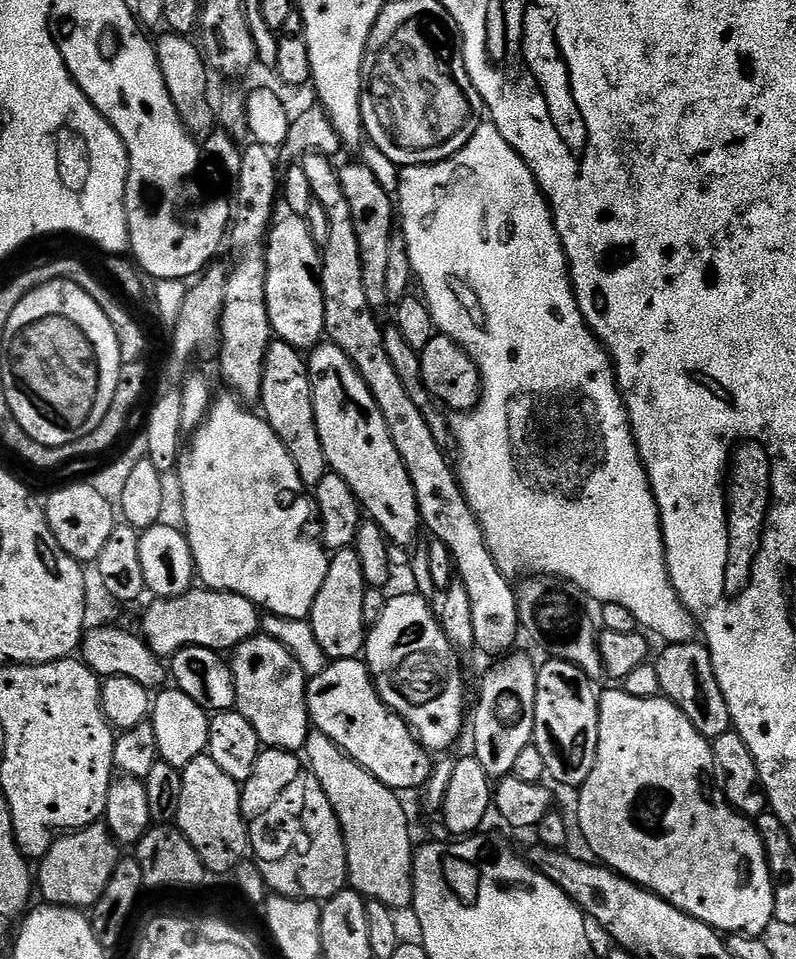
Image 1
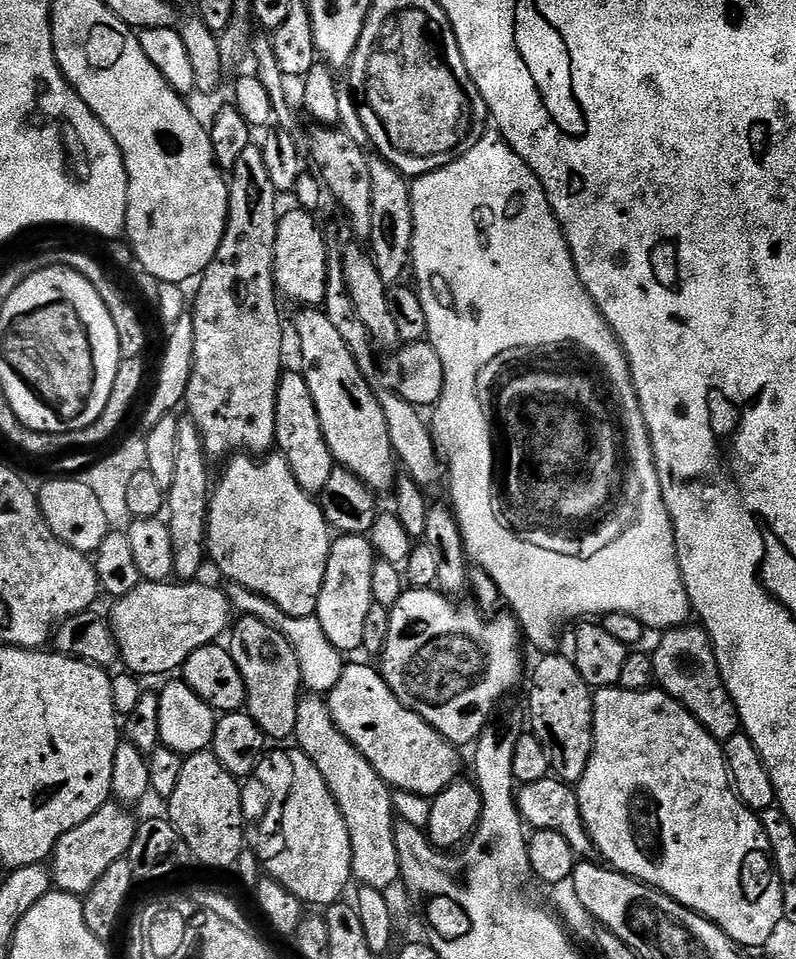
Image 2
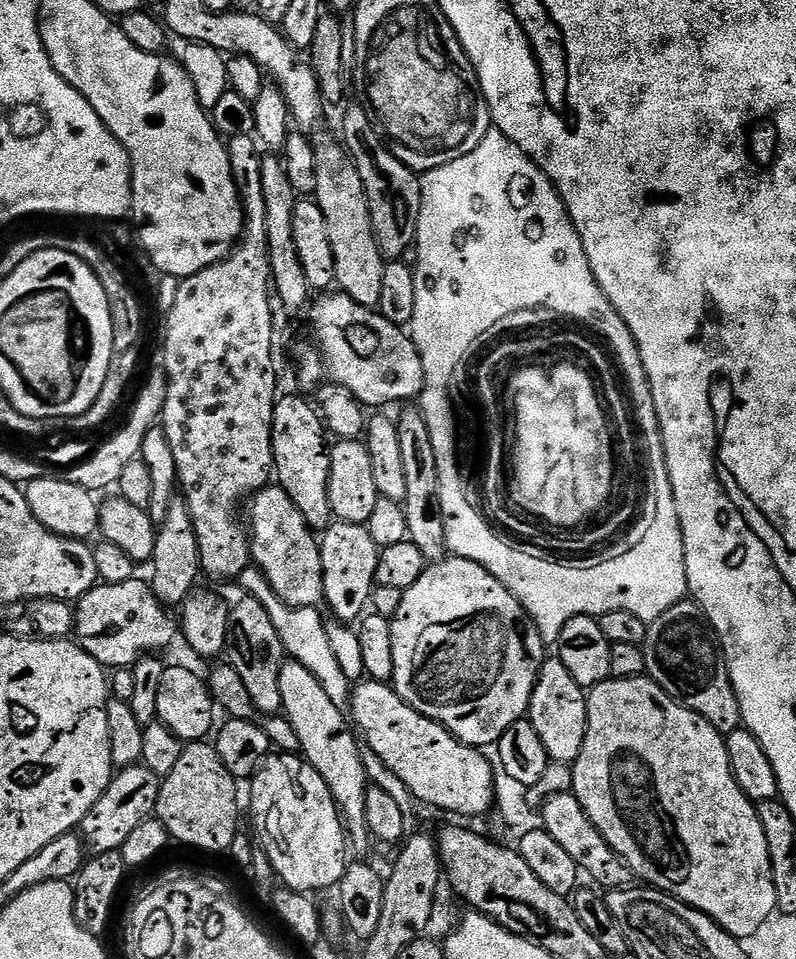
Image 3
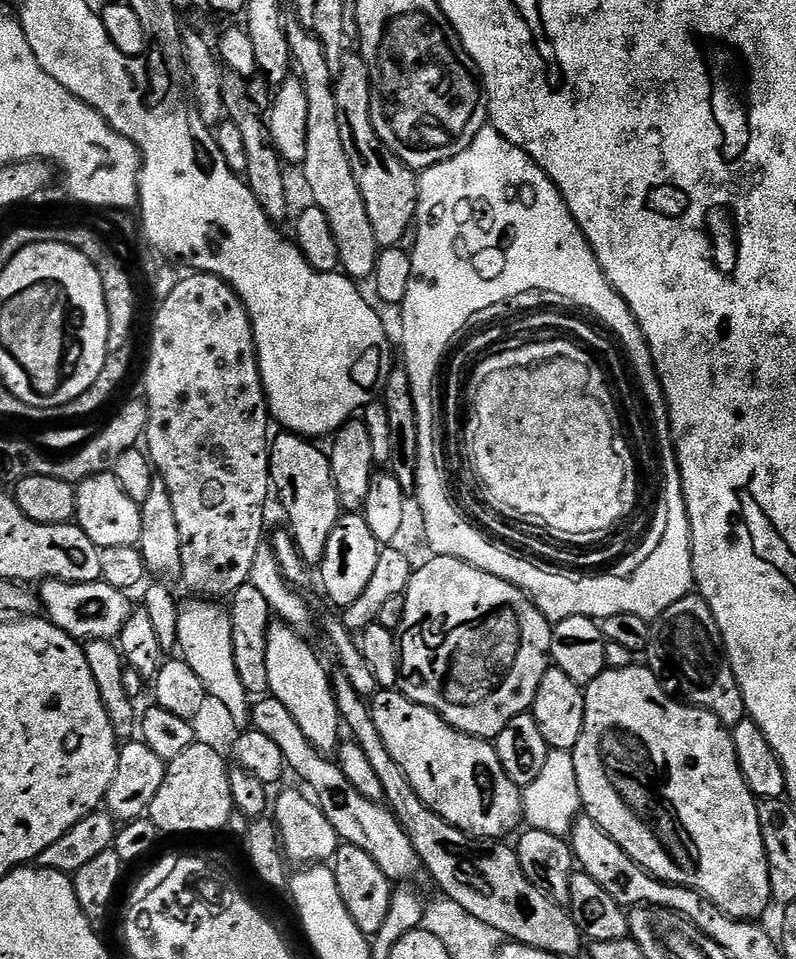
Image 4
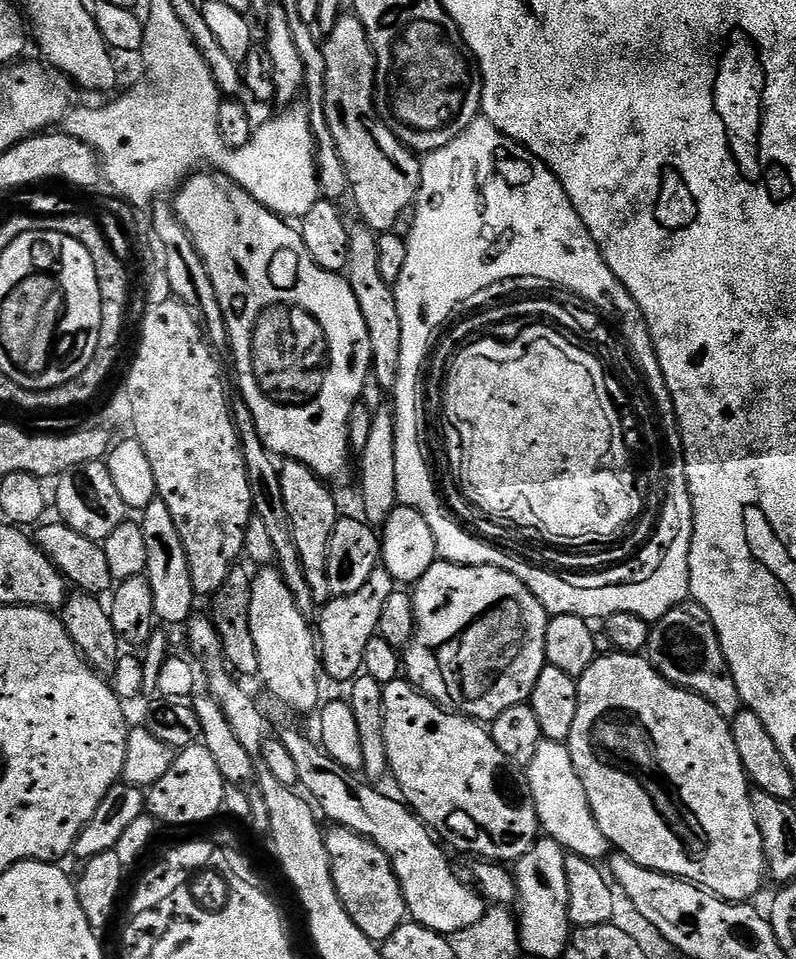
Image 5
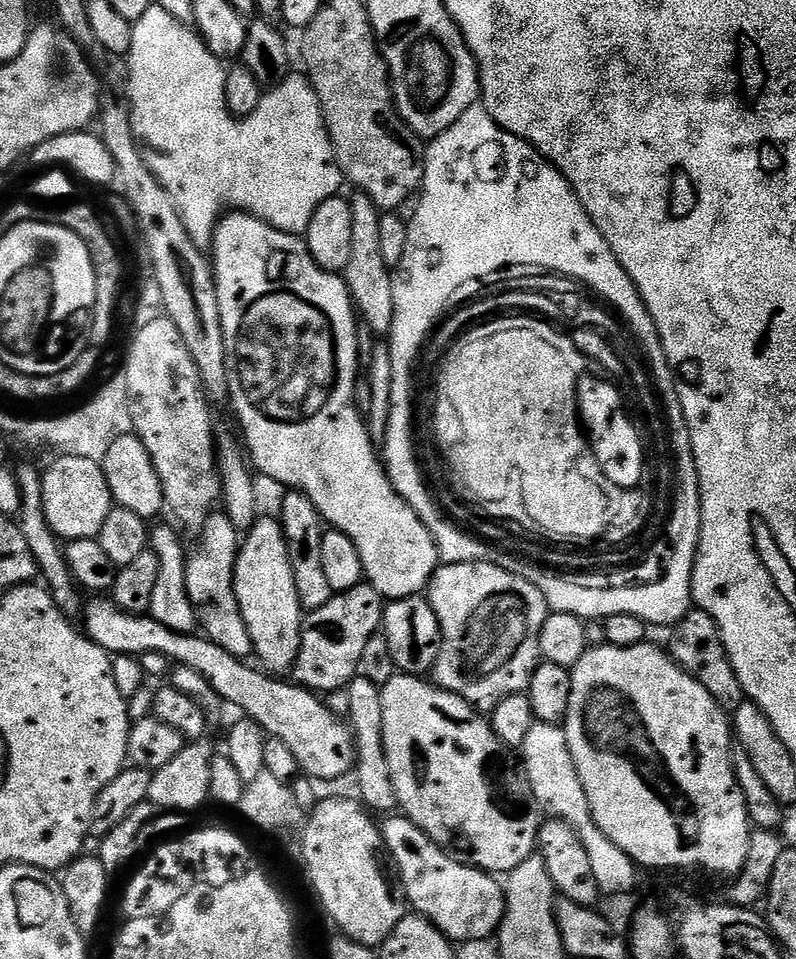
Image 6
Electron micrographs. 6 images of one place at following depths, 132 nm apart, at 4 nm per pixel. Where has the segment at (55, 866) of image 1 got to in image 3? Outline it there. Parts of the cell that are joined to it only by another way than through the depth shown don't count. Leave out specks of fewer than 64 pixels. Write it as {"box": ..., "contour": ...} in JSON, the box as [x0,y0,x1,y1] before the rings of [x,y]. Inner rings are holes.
{"box":[79,763,161,856],"contour":[[[143,763],[121,767],[113,775],[102,798],[94,802],[80,823],[79,831],[83,835],[85,849],[93,856],[118,852],[126,842],[126,837],[138,827],[138,822],[149,819],[155,813],[161,783],[161,777],[156,776],[154,770],[145,768]]]}

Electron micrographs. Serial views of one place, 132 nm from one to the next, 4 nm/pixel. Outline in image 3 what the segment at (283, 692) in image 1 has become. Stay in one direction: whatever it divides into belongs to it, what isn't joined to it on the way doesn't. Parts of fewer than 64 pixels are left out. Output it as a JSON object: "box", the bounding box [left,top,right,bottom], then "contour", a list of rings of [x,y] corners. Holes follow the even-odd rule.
{"box":[226,595,286,714],"contour":[[[255,595],[244,596],[236,605],[233,603],[229,607],[226,660],[234,670],[238,670],[257,713],[276,714],[281,711],[282,690],[278,686],[278,678],[286,663],[286,653],[278,638],[278,630],[274,630],[274,622],[270,622],[266,606],[262,606]]]}

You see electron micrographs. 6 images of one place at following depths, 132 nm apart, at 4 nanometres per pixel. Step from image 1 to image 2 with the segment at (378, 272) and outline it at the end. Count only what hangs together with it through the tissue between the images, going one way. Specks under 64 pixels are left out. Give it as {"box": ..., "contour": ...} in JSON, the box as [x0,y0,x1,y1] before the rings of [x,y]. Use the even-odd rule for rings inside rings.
{"box":[310,126,374,242],"contour":[[[316,126],[311,129],[311,137],[312,137],[312,150],[310,155],[310,164],[312,162],[315,175],[319,177],[320,183],[323,185],[323,187],[326,189],[327,195],[330,197],[330,195],[333,196],[334,199],[337,200],[338,203],[340,203],[340,208],[342,211],[345,212],[346,215],[348,215],[348,220],[350,223],[352,223],[352,232],[357,241],[360,242],[368,242],[372,239],[372,227],[374,226],[374,206],[370,206],[370,166],[368,165],[370,156],[369,153],[366,154],[363,152],[362,149],[360,149],[360,144],[358,141],[355,140],[354,137],[351,136],[348,132],[336,132],[340,130],[333,130],[331,127],[328,126]]]}

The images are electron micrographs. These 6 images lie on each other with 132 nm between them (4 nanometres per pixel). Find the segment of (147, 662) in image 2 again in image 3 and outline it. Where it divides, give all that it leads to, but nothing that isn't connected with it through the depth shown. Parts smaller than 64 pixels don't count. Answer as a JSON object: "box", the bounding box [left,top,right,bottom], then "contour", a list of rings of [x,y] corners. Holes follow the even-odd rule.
{"box":[75,578,178,669],"contour":[[[133,578],[117,584],[97,583],[85,596],[75,601],[75,635],[86,645],[105,669],[132,668],[145,654],[156,654],[178,640],[178,620],[147,583]]]}

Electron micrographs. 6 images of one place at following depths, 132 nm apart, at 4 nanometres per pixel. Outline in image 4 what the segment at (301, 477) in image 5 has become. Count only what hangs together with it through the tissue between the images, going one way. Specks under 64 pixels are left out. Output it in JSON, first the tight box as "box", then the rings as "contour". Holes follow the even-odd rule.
{"box":[268,430,342,565],"contour":[[[287,430],[279,433],[281,436],[271,441],[268,470],[270,484],[280,491],[280,504],[288,515],[287,527],[296,542],[296,548],[304,557],[305,564],[319,565],[324,557],[326,542],[339,522],[342,515],[338,490],[334,486],[334,478],[330,470],[328,452],[320,449],[319,443],[298,436]]]}

